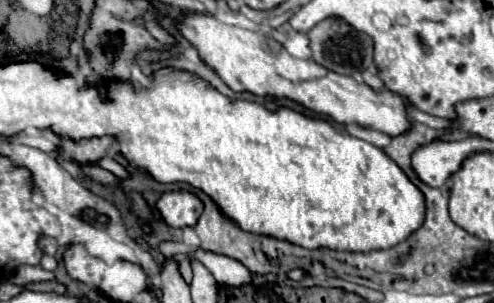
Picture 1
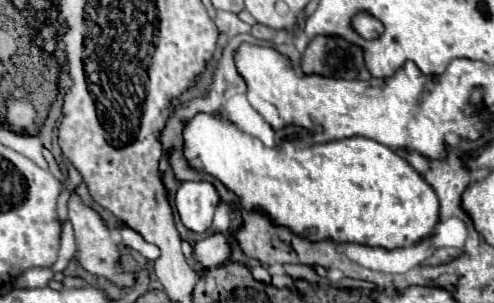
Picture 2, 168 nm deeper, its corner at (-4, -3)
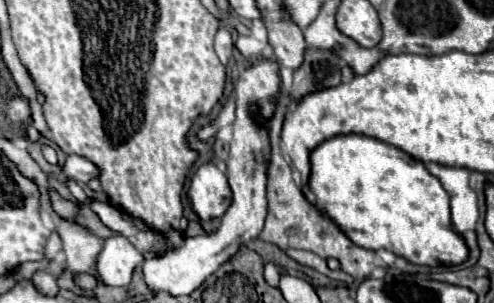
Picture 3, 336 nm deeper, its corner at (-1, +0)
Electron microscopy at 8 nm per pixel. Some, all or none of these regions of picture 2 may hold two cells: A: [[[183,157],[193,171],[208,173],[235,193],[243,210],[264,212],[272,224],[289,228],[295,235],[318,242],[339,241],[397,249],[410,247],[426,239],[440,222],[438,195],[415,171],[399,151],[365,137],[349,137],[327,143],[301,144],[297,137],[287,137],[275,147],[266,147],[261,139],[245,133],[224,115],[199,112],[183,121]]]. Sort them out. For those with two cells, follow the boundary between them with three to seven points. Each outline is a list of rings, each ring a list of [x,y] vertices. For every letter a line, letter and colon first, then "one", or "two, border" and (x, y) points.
A: one

